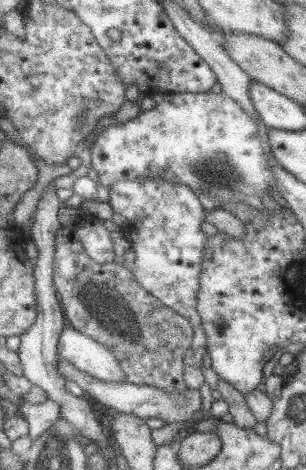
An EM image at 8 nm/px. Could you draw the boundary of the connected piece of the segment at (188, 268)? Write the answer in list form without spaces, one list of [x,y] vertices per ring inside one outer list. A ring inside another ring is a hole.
[[[133,178],[114,181],[108,188],[107,203],[112,212],[121,215],[125,222],[125,237],[134,253],[134,260],[128,264],[131,274],[137,283],[161,303],[169,306],[184,317],[192,327],[192,342],[183,356],[184,365],[201,366],[201,357],[206,352],[207,338],[202,328],[199,314],[196,310],[196,293],[200,288],[199,274],[201,274],[202,251],[208,236],[201,231],[201,223],[205,220],[205,213],[199,199],[192,189],[182,183],[169,183],[162,179]]]

